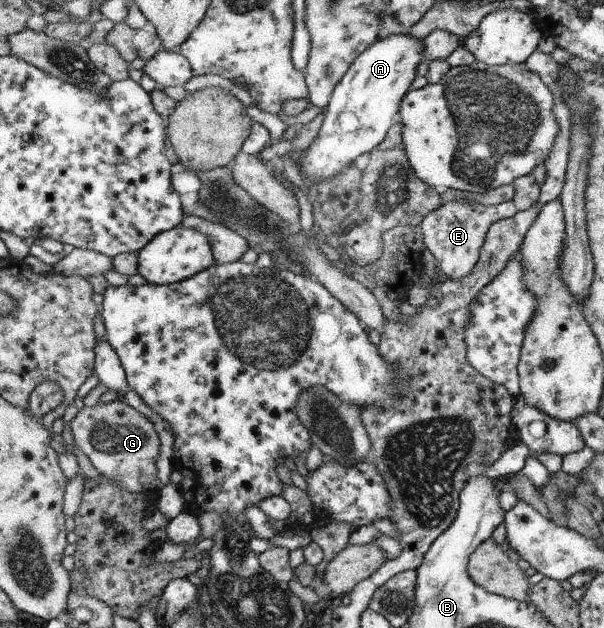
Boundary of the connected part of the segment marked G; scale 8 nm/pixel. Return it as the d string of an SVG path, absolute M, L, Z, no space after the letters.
M124 399L109 403L99 402L93 407L83 406L70 421L74 443L89 457L95 469L107 480L111 480L121 489L132 493L145 493L163 487L157 479L157 457L159 457L159 437L153 429L153 423L143 417L139 411L129 406Z

